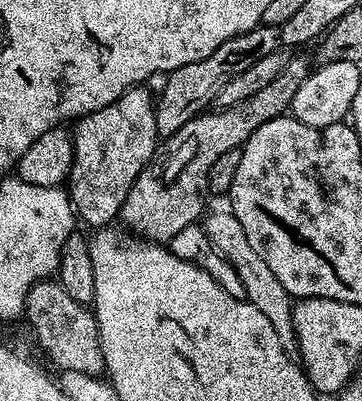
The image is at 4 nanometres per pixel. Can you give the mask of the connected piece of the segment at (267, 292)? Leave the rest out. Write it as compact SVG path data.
M229 209L208 210L201 220L201 226L205 237L209 237L213 249L217 249L217 253L221 253L221 257L225 257L225 261L229 261L233 269L237 269L237 277L241 277L241 285L245 285L247 302L257 305L257 309L261 309L261 313L269 317L269 325L273 325L273 333L277 333L281 345L288 353L294 352L295 330L291 312L293 297L285 289L285 285L277 281L276 275L270 271L269 265L265 265L264 259L253 250L253 245L249 245L249 237L245 237L245 229L241 226L241 221L237 221L237 217Z

